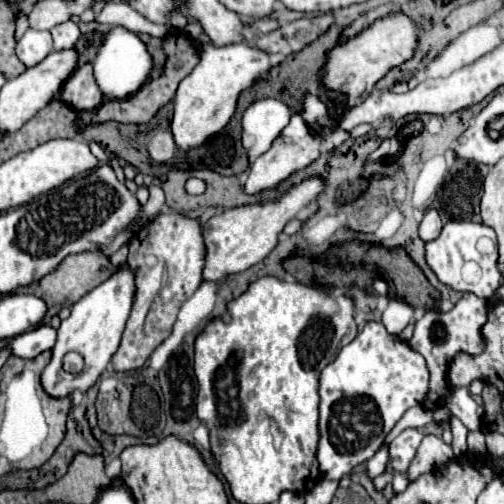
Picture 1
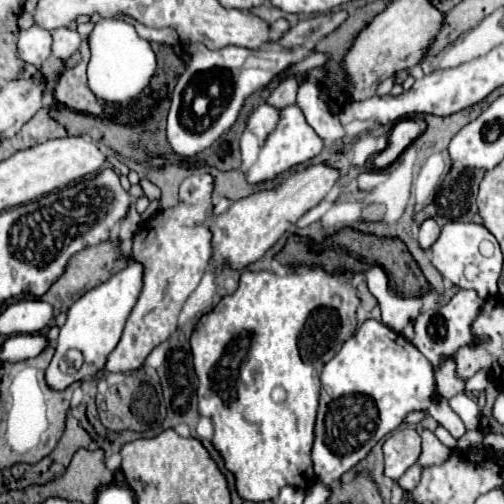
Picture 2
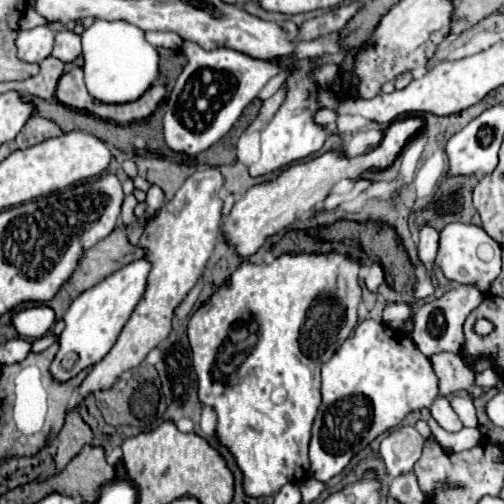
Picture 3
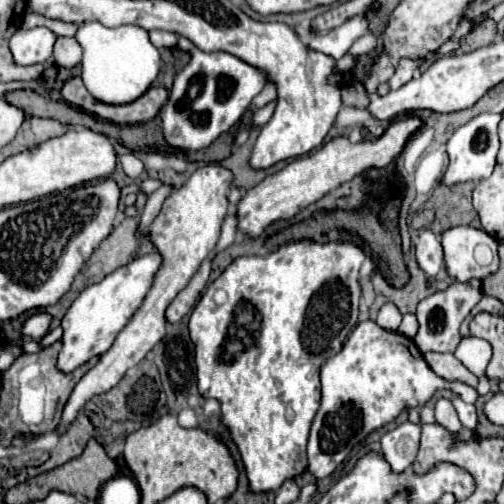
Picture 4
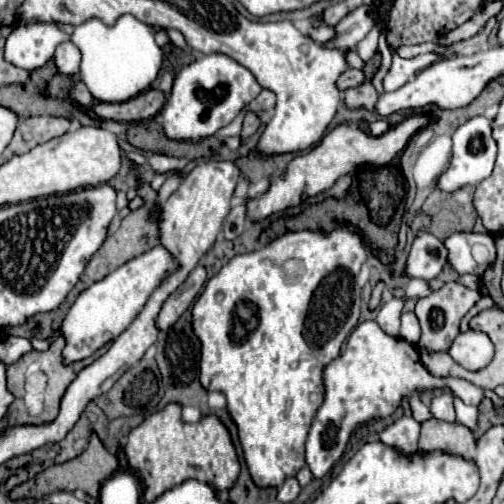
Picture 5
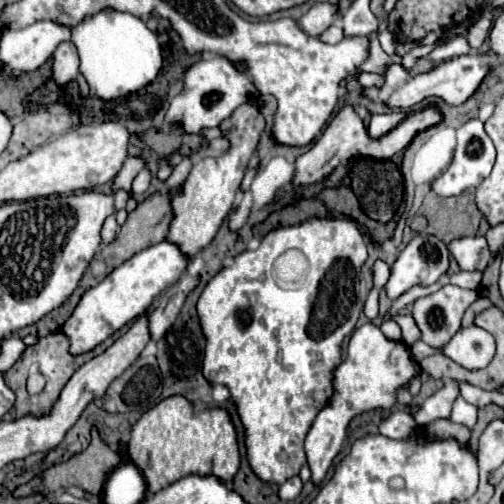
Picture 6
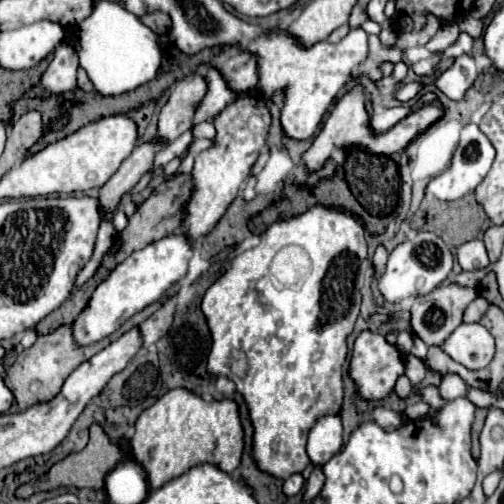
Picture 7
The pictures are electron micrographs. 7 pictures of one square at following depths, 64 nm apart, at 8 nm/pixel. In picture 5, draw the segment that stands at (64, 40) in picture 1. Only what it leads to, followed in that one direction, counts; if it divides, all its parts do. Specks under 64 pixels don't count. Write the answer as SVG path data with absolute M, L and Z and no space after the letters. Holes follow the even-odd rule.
M66 40L66 42L58 44L54 60L56 60L58 72L62 72L62 74L76 74L78 66L80 66L80 50L70 40Z

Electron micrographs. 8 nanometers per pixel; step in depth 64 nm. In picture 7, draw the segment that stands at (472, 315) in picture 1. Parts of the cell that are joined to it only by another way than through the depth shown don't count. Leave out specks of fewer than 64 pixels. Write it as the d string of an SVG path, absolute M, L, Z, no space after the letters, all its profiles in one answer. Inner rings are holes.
M458 284L440 286L426 296L418 296L410 308L412 314L412 330L422 338L428 346L442 346L444 340L462 324L462 314L466 306L478 296L474 288L464 288Z

